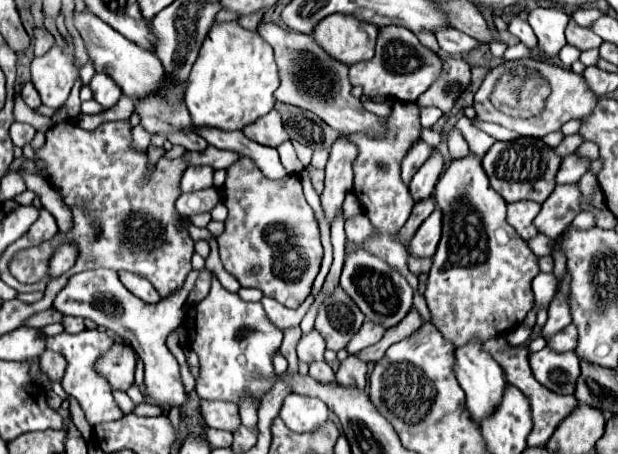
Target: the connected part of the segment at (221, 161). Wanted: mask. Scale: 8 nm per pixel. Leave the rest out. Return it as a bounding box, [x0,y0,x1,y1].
[185,145,239,169]

